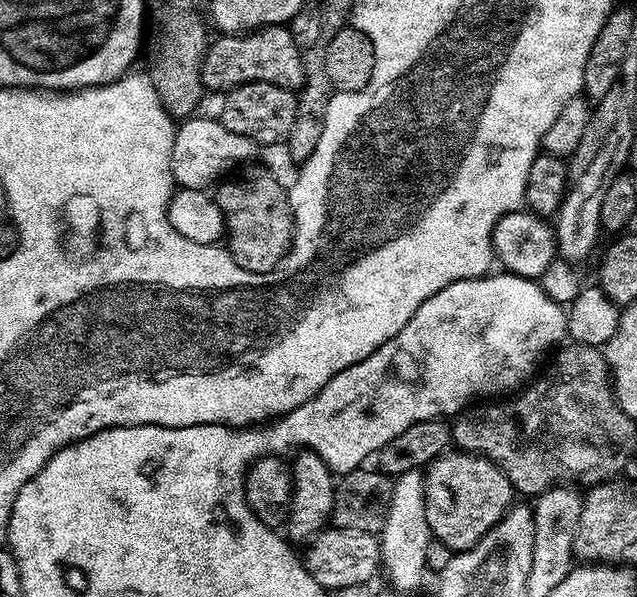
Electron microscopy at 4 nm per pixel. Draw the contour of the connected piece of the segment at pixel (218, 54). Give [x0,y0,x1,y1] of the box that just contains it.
[202,25,305,95]

